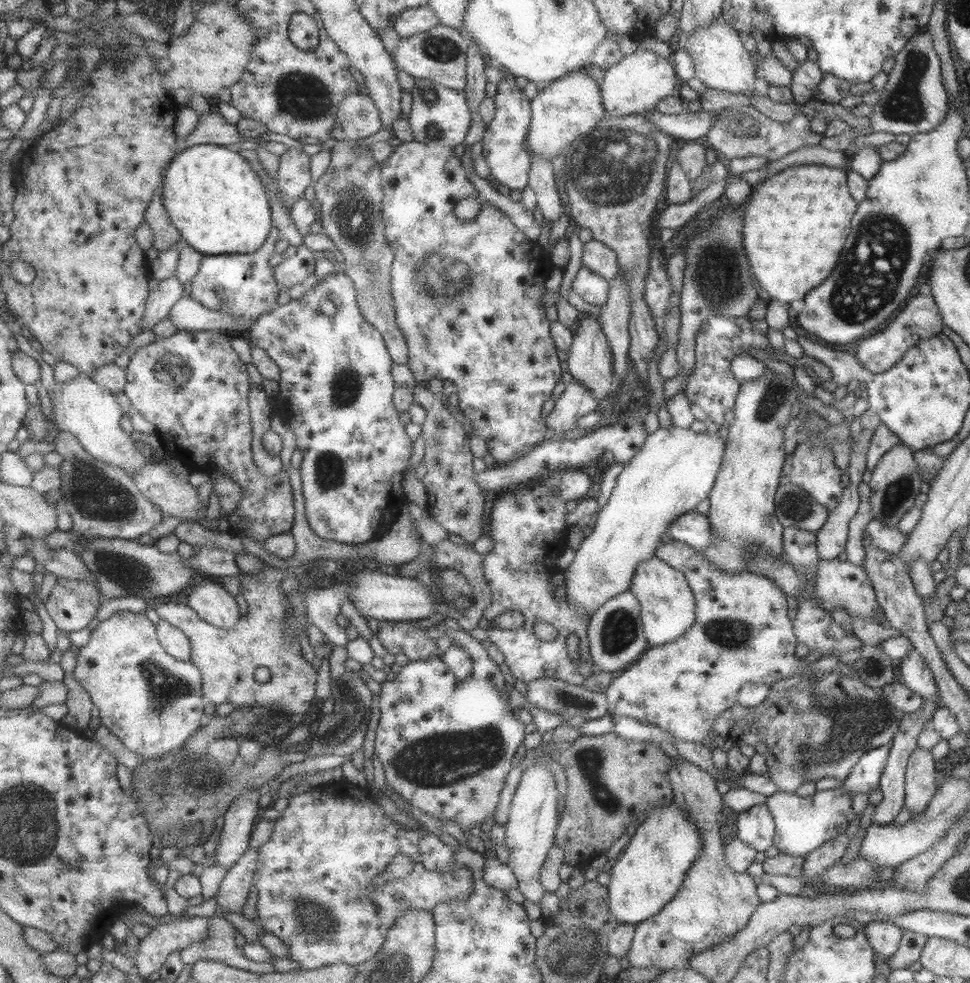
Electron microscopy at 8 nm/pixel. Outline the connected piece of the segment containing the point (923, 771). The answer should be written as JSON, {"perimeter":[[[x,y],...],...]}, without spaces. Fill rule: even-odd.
{"perimeter":[[[915,746],[904,774],[904,814],[909,822],[919,819],[935,794],[935,760],[929,750]]]}

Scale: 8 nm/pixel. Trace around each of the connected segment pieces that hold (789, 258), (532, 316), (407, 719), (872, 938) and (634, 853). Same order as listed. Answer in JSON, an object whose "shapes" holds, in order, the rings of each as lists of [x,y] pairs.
{"shapes":[[[[820,164],[793,165],[759,183],[743,205],[743,250],[762,293],[783,304],[804,300],[805,293],[823,282],[833,270],[857,205],[849,194],[846,173],[839,168]]],[[[417,140],[395,144],[395,151],[384,163],[382,163],[381,172],[383,172],[383,190],[385,190],[385,203],[383,203],[383,220],[385,220],[385,236],[389,244],[395,250],[395,262],[393,263],[393,300],[397,308],[397,323],[403,335],[406,337],[408,348],[410,349],[410,370],[419,383],[428,383],[435,379],[441,381],[447,380],[457,387],[457,396],[459,397],[458,409],[464,413],[471,422],[471,436],[482,435],[489,443],[489,454],[495,459],[495,464],[503,465],[509,461],[515,461],[519,458],[521,451],[531,449],[533,445],[543,441],[548,436],[546,418],[543,418],[543,404],[551,398],[557,382],[563,376],[561,370],[561,360],[555,346],[555,340],[551,336],[551,316],[548,310],[543,307],[541,298],[543,296],[545,282],[554,264],[551,260],[551,252],[546,253],[544,248],[539,245],[537,240],[530,240],[523,234],[513,220],[506,216],[495,206],[487,202],[481,202],[481,212],[475,220],[463,220],[457,216],[457,203],[469,197],[477,197],[478,192],[475,186],[467,178],[467,171],[463,169],[463,162],[455,150],[450,147],[442,146],[438,143],[424,144]]],[[[444,625],[443,628],[446,631],[445,634],[453,639],[452,645],[457,644],[457,646],[463,646],[463,648],[467,648],[467,652],[471,654],[474,662],[472,676],[467,680],[459,680],[459,678],[455,676],[455,672],[451,670],[451,666],[442,658],[429,658],[427,660],[407,662],[400,670],[400,673],[396,675],[395,679],[392,681],[385,680],[381,685],[378,702],[381,715],[378,727],[376,728],[374,750],[383,765],[387,784],[390,787],[401,794],[401,796],[405,797],[406,800],[409,800],[411,805],[414,805],[416,808],[421,808],[426,814],[434,818],[442,817],[457,822],[463,830],[463,833],[469,835],[472,833],[473,828],[477,829],[487,818],[494,816],[495,808],[499,806],[499,800],[501,800],[501,790],[503,790],[503,786],[505,786],[505,780],[509,778],[509,772],[511,772],[511,768],[518,761],[523,750],[523,740],[525,740],[525,736],[527,736],[527,732],[525,732],[526,724],[523,724],[523,722],[519,720],[517,710],[515,710],[513,704],[509,702],[511,677],[505,666],[497,664],[497,662],[489,656],[489,652],[487,652],[487,648],[483,646],[483,643],[479,642],[477,638],[473,638],[466,629],[455,630],[455,628],[450,629]]],[[[877,920],[864,925],[864,932],[871,949],[885,960],[897,951],[904,930],[891,921]]],[[[673,800],[665,801],[664,804],[653,807],[648,811],[649,816],[640,824],[635,826],[635,832],[631,836],[626,847],[615,858],[614,867],[609,871],[610,880],[607,884],[607,899],[609,900],[609,910],[618,923],[637,925],[645,919],[649,919],[663,905],[667,904],[681,887],[685,874],[690,870],[699,857],[702,850],[702,839],[700,827],[690,820]]]]}

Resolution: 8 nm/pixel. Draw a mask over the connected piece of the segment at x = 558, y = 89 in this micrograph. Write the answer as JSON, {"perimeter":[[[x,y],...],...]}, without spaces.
{"perimeter":[[[583,67],[563,78],[549,83],[543,92],[539,91],[532,99],[533,120],[527,145],[531,155],[543,155],[549,159],[565,156],[566,148],[571,146],[581,134],[587,135],[604,118],[602,93],[599,84]]]}

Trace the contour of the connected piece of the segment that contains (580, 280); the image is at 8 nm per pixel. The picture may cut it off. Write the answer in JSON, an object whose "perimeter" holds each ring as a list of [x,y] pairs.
{"perimeter":[[[582,264],[572,281],[572,289],[587,303],[603,306],[607,300],[609,281]]]}

